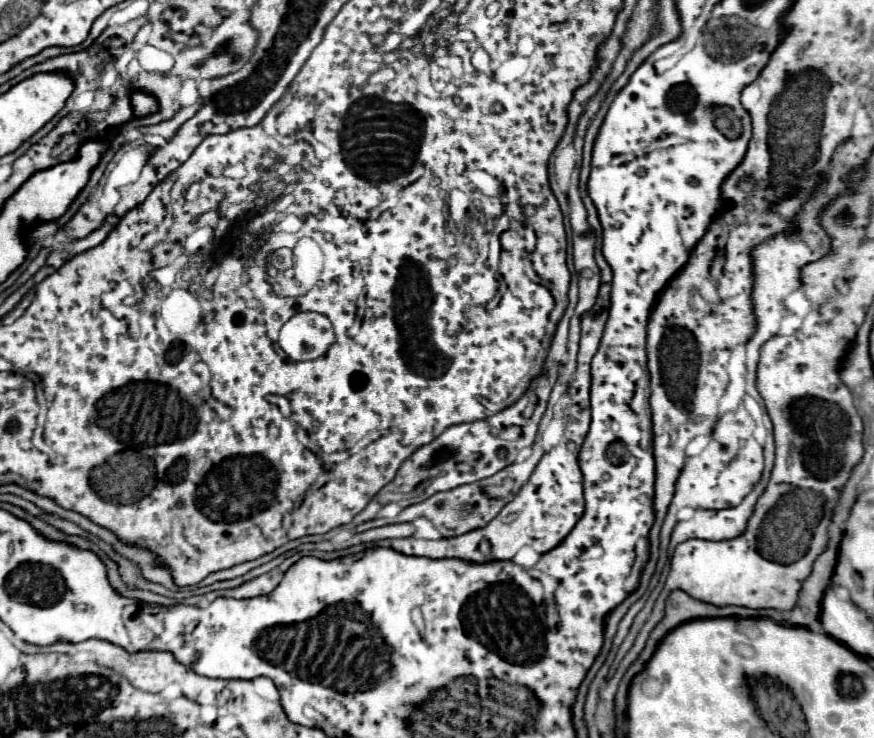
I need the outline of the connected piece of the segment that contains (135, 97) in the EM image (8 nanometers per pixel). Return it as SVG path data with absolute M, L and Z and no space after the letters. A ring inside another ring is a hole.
M142 89L130 91L130 105L134 109L134 117L146 117L158 111L158 99L152 93L146 93Z

